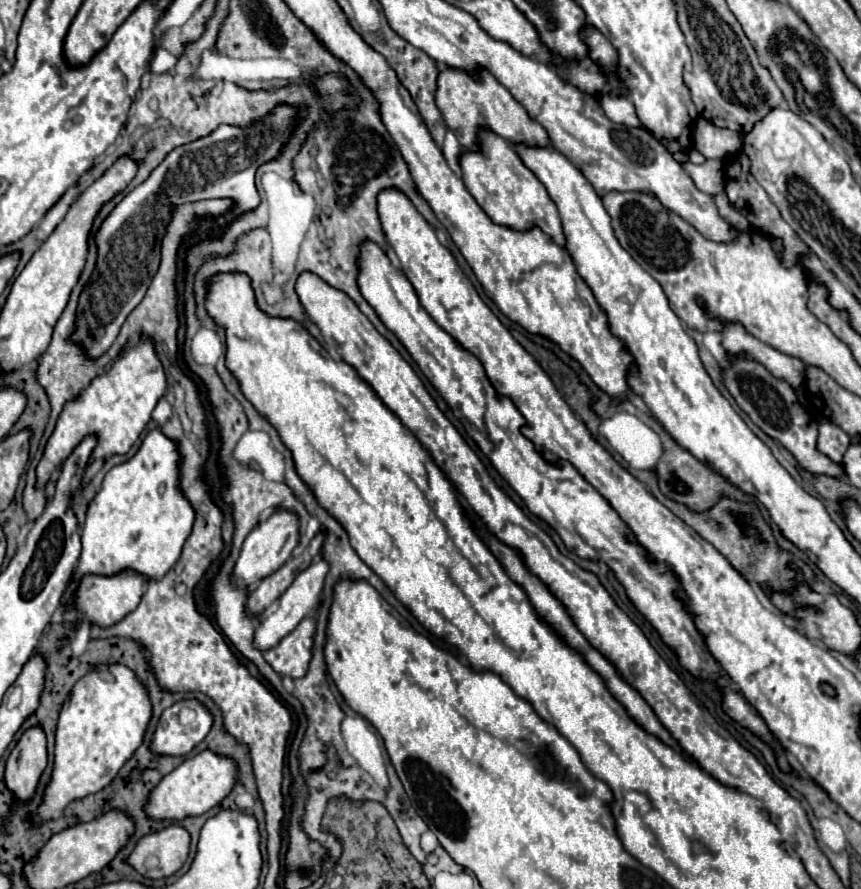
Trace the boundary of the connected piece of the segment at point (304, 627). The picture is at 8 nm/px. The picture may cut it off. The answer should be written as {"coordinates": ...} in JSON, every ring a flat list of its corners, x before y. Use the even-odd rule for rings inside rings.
{"coordinates":[[304,618,278,646,264,652,266,662,280,674,300,678,306,674,312,660,312,646,316,636,316,618]]}

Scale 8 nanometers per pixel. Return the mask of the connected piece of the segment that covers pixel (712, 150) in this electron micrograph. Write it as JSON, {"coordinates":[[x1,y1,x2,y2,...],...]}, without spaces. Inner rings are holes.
{"coordinates":[[698,118,696,134,694,134,694,148,706,158,720,160,726,154,738,152,742,148,742,136,728,128,718,128,706,118]]}

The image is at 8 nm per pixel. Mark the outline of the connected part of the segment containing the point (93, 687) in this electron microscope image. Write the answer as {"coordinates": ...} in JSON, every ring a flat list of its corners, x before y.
{"coordinates":[[118,662,98,664,84,678,80,678,60,710,54,772,46,788,44,802,38,808,38,822,44,818,62,816,68,802,108,786,118,770,142,746,150,718,152,702,148,690,128,666]]}

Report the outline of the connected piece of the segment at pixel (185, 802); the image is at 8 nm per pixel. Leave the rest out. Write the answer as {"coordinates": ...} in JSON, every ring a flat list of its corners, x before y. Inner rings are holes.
{"coordinates":[[206,748,200,754,184,760,172,774,166,774,160,784,152,790,148,800,148,816,162,820,182,820,186,816,200,816,212,806,220,804,236,786,238,782,238,762,230,756,216,754,214,750]]}

